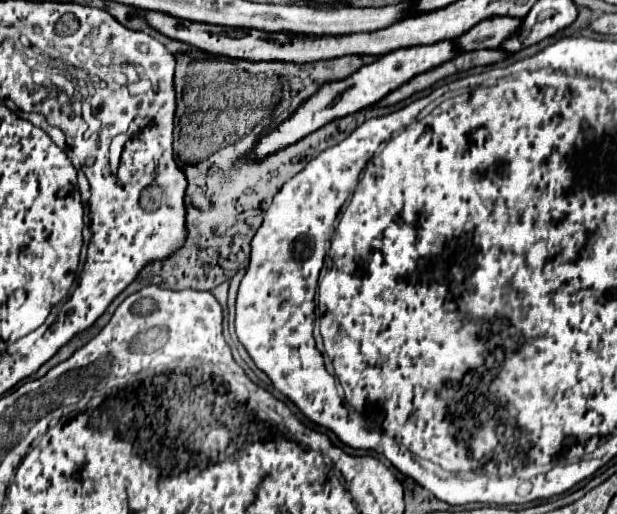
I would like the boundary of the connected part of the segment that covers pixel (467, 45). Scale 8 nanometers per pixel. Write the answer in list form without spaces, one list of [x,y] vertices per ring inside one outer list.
[[[495,16],[479,22],[473,26],[469,32],[457,38],[461,42],[461,50],[479,50],[479,48],[499,48],[507,38],[511,38],[517,28],[521,28],[523,18],[513,18],[513,16]]]

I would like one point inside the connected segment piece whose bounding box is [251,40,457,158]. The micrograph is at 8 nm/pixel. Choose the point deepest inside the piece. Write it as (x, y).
(371, 84)

